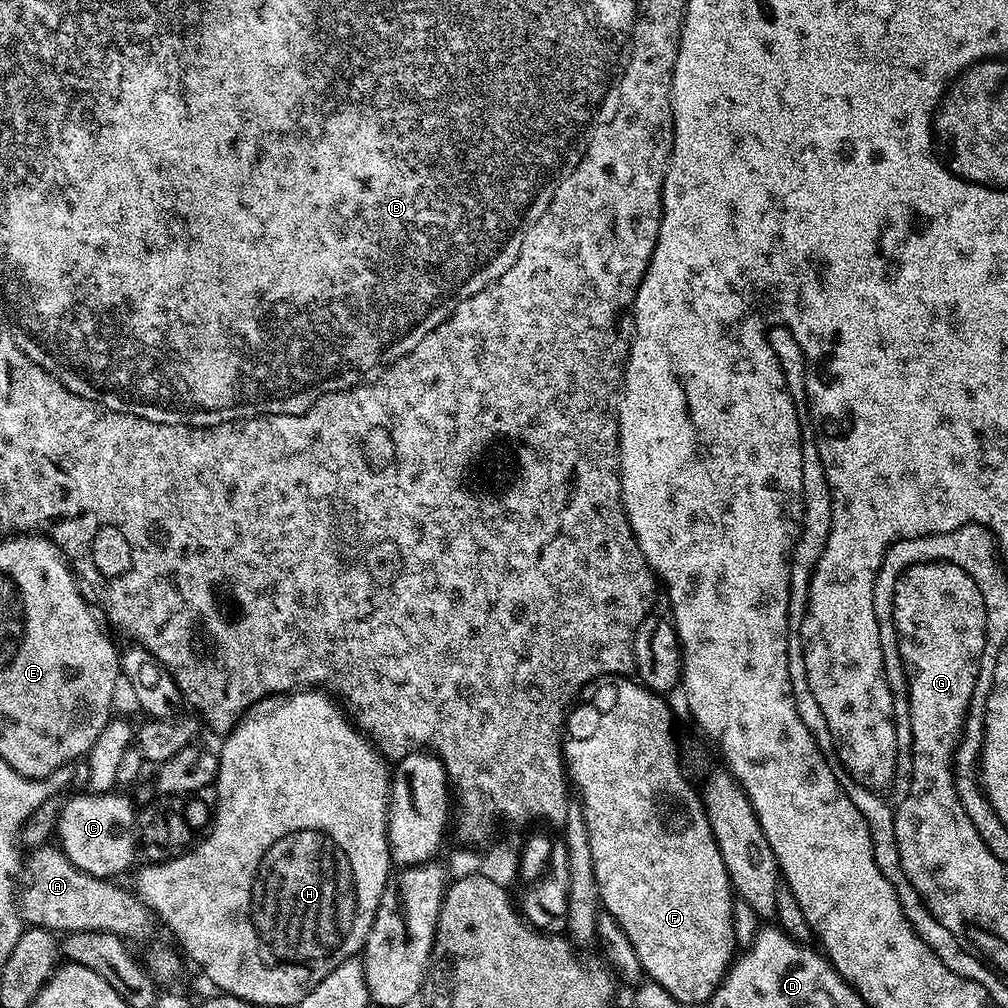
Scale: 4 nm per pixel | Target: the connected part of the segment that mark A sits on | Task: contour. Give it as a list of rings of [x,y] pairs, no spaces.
[[[45,846],[43,848],[34,848],[27,853],[26,859],[22,864],[22,883],[18,888],[18,907],[20,914],[25,925],[33,928],[47,928],[49,931],[55,934],[67,934],[70,932],[81,932],[82,930],[102,930],[103,932],[109,932],[115,936],[124,937],[125,941],[133,942],[132,940],[144,940],[152,932],[152,924],[154,925],[154,917],[152,912],[149,910],[139,896],[136,895],[135,891],[129,890],[128,892],[124,888],[119,888],[116,882],[111,879],[102,876],[91,876],[86,874],[82,870],[78,870],[78,866],[74,866],[74,862],[70,862],[70,858],[66,858],[66,854],[60,851],[59,847],[56,846]]]

